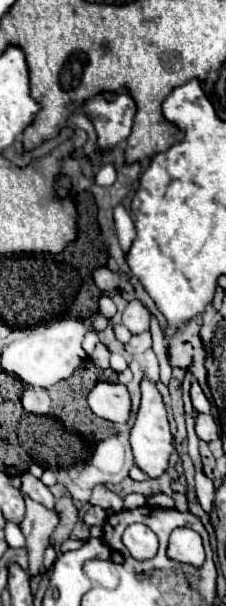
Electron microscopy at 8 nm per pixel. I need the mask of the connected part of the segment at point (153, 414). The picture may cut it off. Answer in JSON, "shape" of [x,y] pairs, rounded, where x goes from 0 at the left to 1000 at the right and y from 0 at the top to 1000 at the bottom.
{"shape":[[[650,620],[624,624],[624,673],[606,680],[606,693],[597,703],[580,710],[580,739],[588,739],[588,752],[606,769],[668,789],[704,789],[739,769],[748,769],[748,749],[765,746],[765,719],[748,713],[748,696],[739,696],[739,680],[730,680],[730,667],[721,657],[686,637],[677,627],[659,627]]]}

